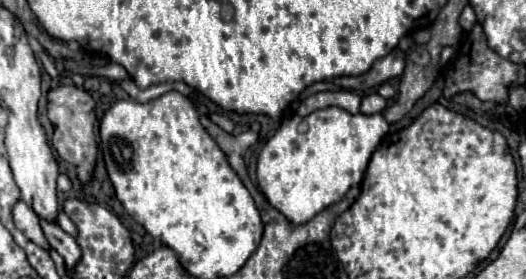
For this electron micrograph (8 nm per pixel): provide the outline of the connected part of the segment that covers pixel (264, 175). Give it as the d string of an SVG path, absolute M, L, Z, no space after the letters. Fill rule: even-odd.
M331 106L329 110L315 110L305 118L297 114L289 116L283 120L277 134L267 140L257 158L257 184L261 192L267 196L269 204L277 208L287 220L291 220L293 224L307 224L321 210L339 202L351 186L361 184L369 158L387 132L389 132L389 122L385 120L383 114L373 114L373 116L349 114L335 106Z

